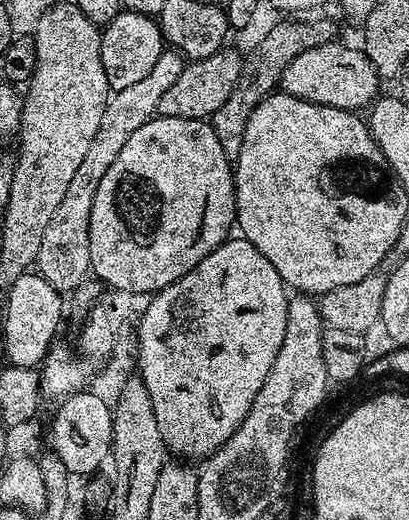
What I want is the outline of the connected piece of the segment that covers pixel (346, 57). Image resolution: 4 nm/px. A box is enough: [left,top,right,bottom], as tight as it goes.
[278,41,380,112]

